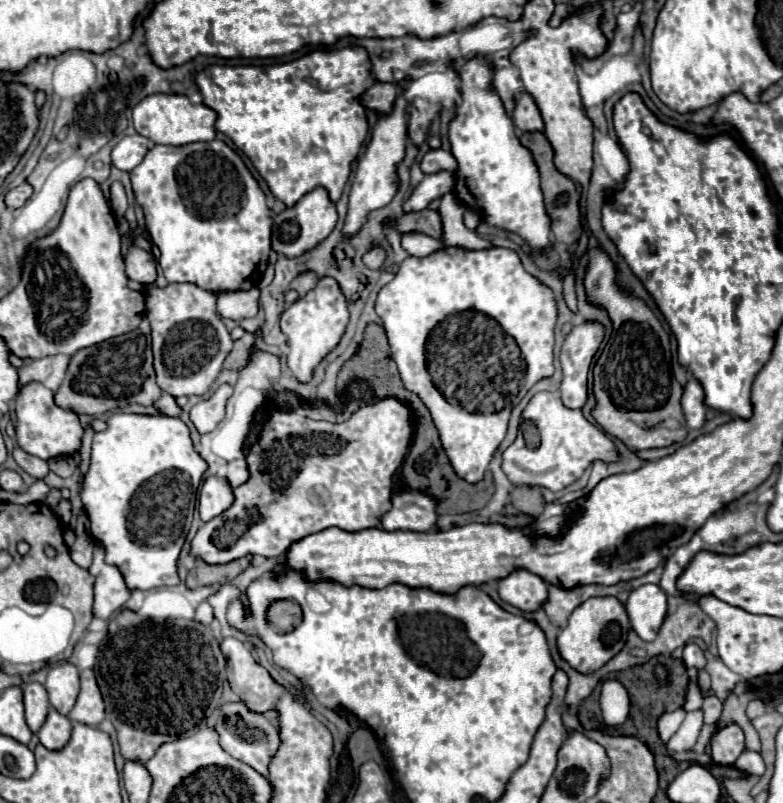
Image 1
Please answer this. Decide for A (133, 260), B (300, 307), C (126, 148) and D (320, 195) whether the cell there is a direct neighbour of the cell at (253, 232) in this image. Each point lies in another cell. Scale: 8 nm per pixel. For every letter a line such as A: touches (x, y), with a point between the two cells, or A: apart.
A: touches (158, 268)
B: apart
C: touches (143, 159)
D: touches (271, 233)

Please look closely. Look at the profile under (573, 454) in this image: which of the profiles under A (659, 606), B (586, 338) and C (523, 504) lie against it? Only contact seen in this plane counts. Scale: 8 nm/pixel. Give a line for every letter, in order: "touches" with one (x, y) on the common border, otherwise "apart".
A: apart
B: touches (563, 402)
C: touches (527, 485)

